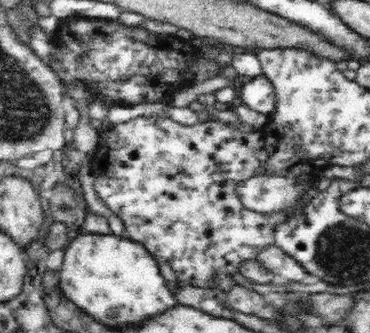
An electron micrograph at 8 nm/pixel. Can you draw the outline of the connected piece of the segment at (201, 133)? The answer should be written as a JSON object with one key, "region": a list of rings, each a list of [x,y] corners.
{"region":[[[138,116],[132,118],[124,124],[116,124],[116,126],[109,127],[106,133],[99,137],[99,144],[97,150],[94,152],[94,158],[91,164],[91,173],[94,176],[94,188],[97,196],[109,207],[113,213],[124,222],[126,228],[126,236],[136,242],[141,242],[153,255],[162,258],[164,262],[172,267],[176,273],[178,282],[184,282],[186,285],[193,287],[210,288],[212,280],[218,280],[218,288],[228,294],[234,285],[238,285],[232,278],[232,274],[239,272],[239,266],[246,260],[256,259],[261,253],[261,250],[275,244],[275,228],[283,222],[289,221],[292,217],[303,213],[303,208],[320,192],[310,181],[309,171],[305,166],[298,168],[297,171],[290,172],[288,176],[292,177],[300,187],[302,187],[302,194],[298,198],[298,202],[294,206],[290,206],[290,210],[276,210],[276,212],[259,212],[256,210],[248,210],[248,207],[243,205],[241,198],[238,195],[238,186],[240,183],[247,181],[249,178],[263,175],[264,173],[271,174],[278,173],[278,171],[268,171],[263,162],[256,158],[256,150],[264,148],[264,136],[262,130],[241,130],[236,128],[235,124],[225,124],[216,119],[209,120],[203,124],[197,123],[194,126],[184,126],[172,120],[172,118],[147,118],[146,116]]]}

